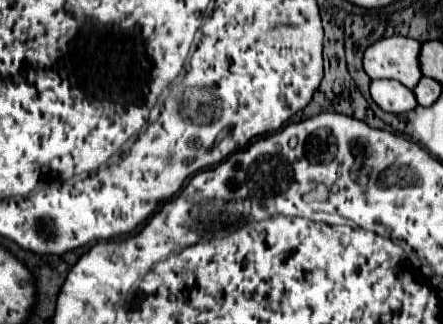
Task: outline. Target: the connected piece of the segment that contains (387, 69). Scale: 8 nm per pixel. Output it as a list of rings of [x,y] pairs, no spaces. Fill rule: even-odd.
[[[391,36],[373,42],[363,54],[363,70],[371,80],[397,80],[413,88],[421,78],[419,68],[421,42],[405,36]]]

